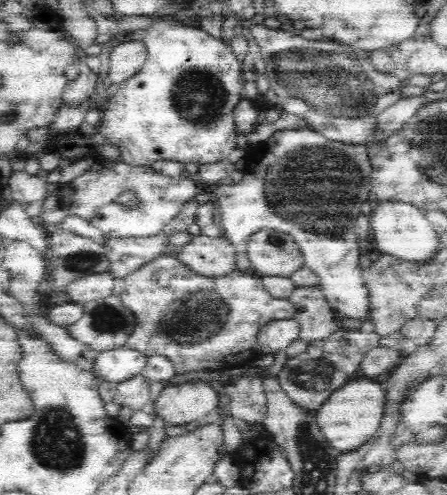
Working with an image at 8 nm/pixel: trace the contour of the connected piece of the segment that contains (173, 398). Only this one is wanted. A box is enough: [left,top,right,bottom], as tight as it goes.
[148,381,220,427]

